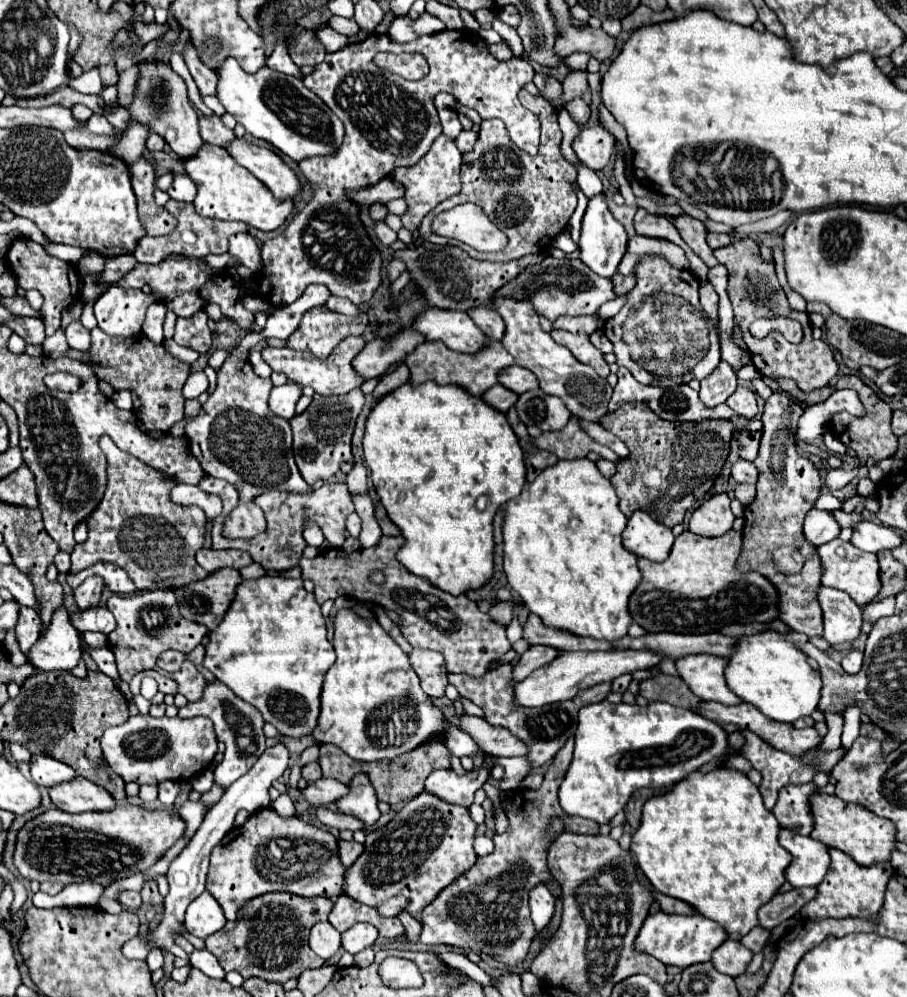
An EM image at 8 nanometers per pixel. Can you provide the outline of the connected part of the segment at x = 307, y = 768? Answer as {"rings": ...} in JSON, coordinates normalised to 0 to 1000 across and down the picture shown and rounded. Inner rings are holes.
{"rings":[[[341,764],[341,766],[336,766],[336,768],[332,770],[332,776],[334,776],[334,780],[336,780],[338,784],[347,784],[350,780],[354,780],[354,768],[352,768],[352,764]]]}

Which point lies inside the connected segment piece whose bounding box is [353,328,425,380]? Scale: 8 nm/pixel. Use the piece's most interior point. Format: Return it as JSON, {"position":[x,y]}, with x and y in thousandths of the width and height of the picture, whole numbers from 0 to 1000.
{"position":[411,362]}

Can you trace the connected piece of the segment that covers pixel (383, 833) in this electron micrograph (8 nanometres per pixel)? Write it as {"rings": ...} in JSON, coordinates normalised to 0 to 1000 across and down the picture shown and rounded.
{"rings":[[[471,794],[462,796],[458,802],[451,802],[427,828],[405,837],[402,855],[380,875],[383,899],[387,899],[389,903],[400,905],[405,909],[413,909],[420,919],[438,919],[442,913],[449,913],[460,923],[464,923],[462,915],[491,889],[495,889],[504,879],[508,879],[513,873],[517,873],[524,867],[524,863],[526,863],[526,857],[521,853],[524,830],[526,830],[526,826],[519,822],[515,810],[491,806]]]}

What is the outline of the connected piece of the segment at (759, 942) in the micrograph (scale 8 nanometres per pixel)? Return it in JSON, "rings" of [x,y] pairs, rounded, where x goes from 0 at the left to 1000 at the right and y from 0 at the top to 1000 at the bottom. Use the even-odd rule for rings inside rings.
{"rings":[[[832,929],[824,939],[817,941],[817,945],[819,945],[828,955],[837,955],[837,953],[841,951],[841,947],[846,945],[846,939],[848,939],[848,935],[846,935],[843,931]]]}

